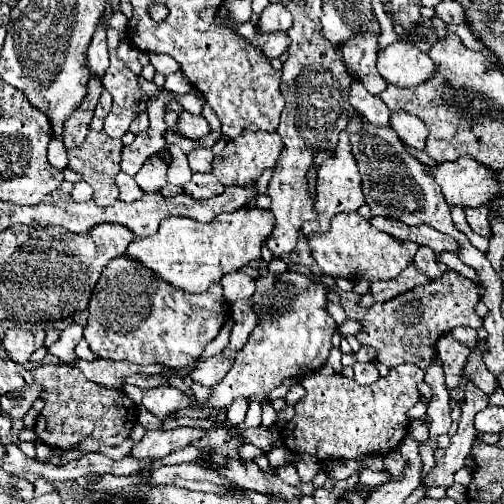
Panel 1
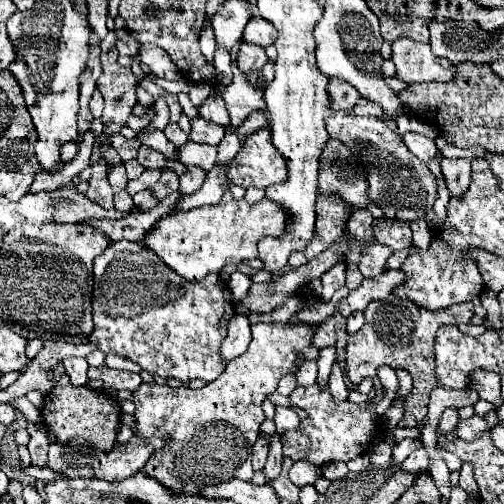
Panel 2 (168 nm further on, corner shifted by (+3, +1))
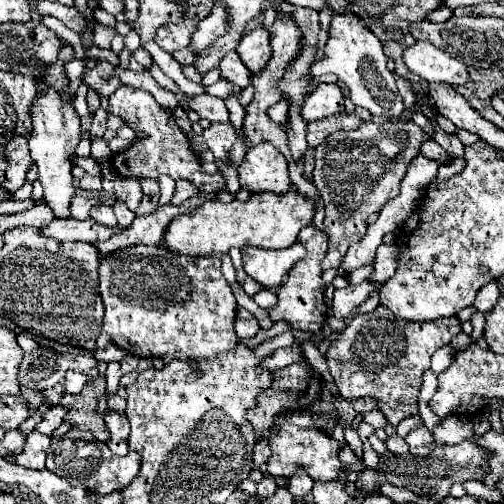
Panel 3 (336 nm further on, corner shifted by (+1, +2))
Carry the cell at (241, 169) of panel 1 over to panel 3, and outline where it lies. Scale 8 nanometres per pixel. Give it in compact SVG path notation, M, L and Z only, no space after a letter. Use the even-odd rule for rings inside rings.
M270 142L258 144L244 156L244 164L238 168L240 186L250 192L276 192L290 190L288 164L278 148Z

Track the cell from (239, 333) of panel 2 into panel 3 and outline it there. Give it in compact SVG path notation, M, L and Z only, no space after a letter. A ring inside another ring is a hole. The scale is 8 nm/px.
M256 318L236 320L236 334L238 334L238 338L252 338L252 336L258 334L258 330L260 330L260 326L258 326Z

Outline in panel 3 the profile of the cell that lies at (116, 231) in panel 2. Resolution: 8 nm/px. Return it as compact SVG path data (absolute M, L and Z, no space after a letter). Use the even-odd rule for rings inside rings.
M92 218L86 220L52 220L50 226L44 226L38 230L40 234L48 238L56 238L59 241L94 242L94 240L106 240L112 236L112 232L120 232L120 228L106 228L96 224Z

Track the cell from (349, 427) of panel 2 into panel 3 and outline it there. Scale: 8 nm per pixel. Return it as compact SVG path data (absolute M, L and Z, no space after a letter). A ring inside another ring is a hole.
M282 422L278 432L274 436L270 436L270 450L272 450L272 454L266 462L266 470L272 476L292 478L298 468L304 468L306 474L314 482L328 482L328 480L334 480L342 468L342 464L338 460L340 444L322 430L308 430L308 428L290 426L290 422Z

